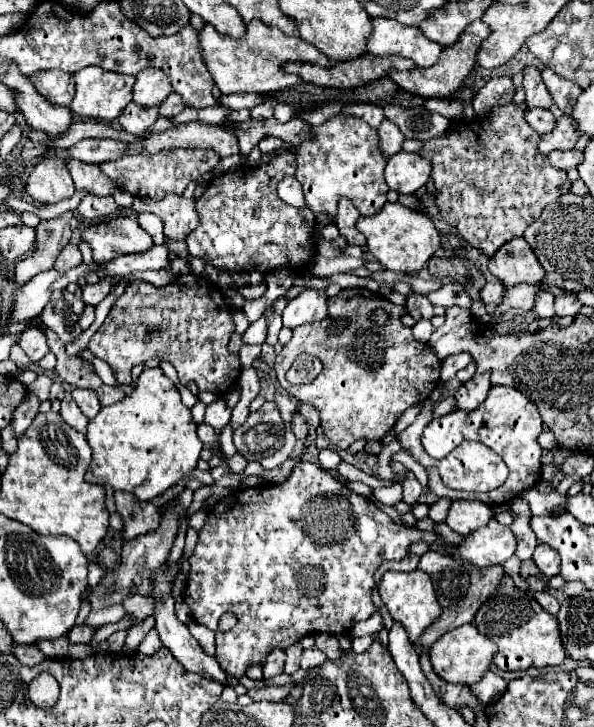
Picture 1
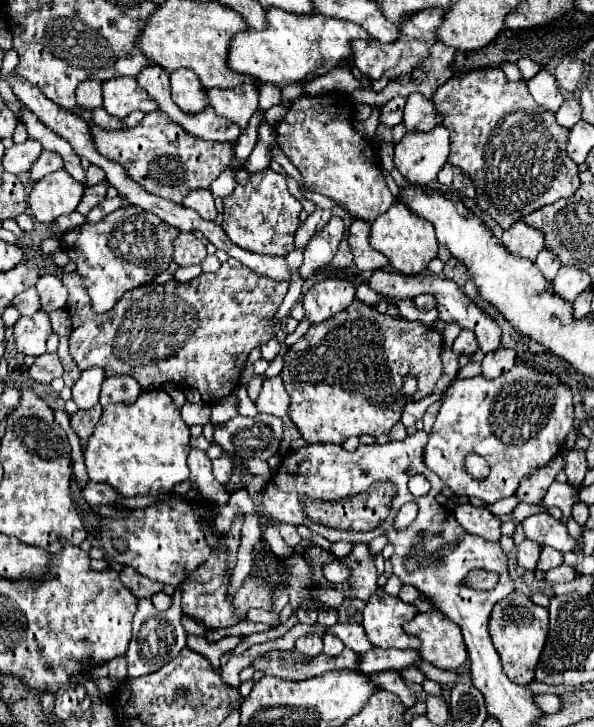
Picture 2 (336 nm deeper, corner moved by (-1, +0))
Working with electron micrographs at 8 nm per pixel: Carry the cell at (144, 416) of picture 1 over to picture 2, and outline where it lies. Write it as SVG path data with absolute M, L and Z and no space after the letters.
M163 390L141 392L133 404L121 402L103 408L103 416L95 426L85 450L85 464L87 464L89 478L93 482L105 482L113 486L121 496L167 494L177 482L189 478L189 466L187 466L187 454L191 450L189 440L191 440L189 426L183 422L179 408L173 404L171 396Z

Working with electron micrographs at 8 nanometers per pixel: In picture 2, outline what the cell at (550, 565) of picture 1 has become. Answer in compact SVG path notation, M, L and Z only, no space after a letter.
M543 546L543 550L541 550L541 558L539 558L539 562L537 562L537 570L549 572L551 568L561 566L561 564L563 564L563 554L557 552L557 550L551 548L551 546Z

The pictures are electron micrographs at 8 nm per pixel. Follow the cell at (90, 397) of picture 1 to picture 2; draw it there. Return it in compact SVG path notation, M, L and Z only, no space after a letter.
M89 368L73 386L73 400L81 410L89 410L99 402L99 390L105 374L99 368Z

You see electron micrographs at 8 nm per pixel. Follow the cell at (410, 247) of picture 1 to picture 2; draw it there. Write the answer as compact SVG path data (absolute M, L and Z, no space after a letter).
M395 202L383 216L379 216L371 224L369 244L375 250L383 252L389 264L401 274L421 274L427 268L429 260L437 254L437 238L435 238L433 224L413 214L409 206L405 206L403 202Z

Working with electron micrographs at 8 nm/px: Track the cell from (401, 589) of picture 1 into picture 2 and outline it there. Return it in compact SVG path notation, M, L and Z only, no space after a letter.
M379 588L363 612L363 628L373 646L379 648L419 648L419 638L403 630L403 622L415 618L419 610L415 604L403 602L399 596L387 594Z

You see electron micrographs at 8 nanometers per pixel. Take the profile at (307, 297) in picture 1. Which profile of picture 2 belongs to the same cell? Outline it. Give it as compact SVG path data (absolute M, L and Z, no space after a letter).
M321 278L317 280L303 296L305 320L319 324L333 314L341 312L355 298L355 288L339 278Z

